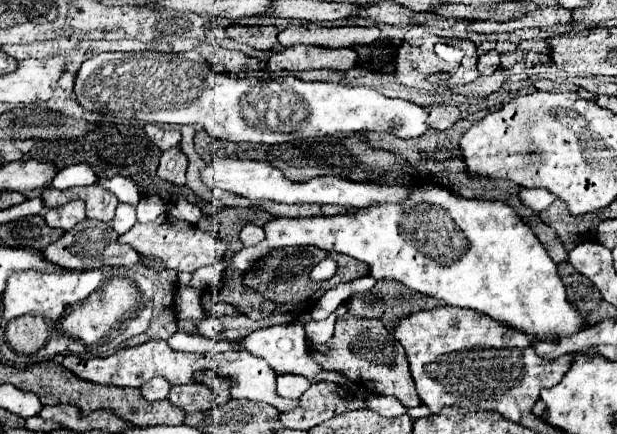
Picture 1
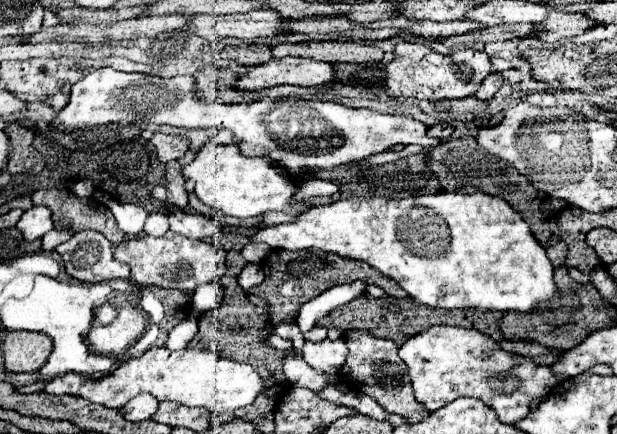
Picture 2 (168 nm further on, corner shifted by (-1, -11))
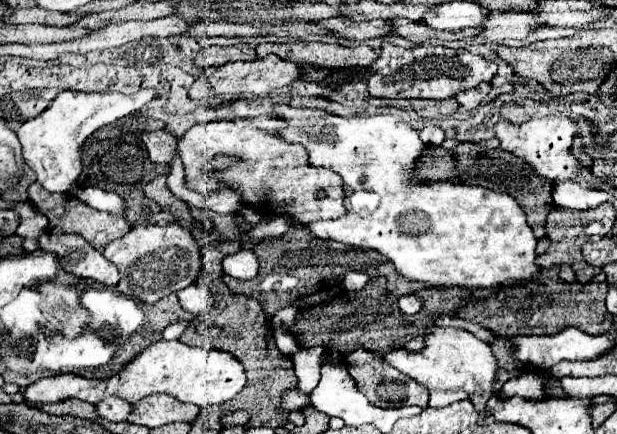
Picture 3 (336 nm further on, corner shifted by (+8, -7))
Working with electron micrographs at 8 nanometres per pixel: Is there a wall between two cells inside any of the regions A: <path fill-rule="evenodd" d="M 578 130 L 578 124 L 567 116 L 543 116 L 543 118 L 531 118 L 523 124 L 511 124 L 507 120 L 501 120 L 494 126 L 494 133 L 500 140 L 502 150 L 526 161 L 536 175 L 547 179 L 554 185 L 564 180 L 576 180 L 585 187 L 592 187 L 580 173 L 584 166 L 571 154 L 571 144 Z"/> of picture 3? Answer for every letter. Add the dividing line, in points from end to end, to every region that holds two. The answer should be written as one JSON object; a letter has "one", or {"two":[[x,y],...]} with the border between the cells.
{"A":"one"}

